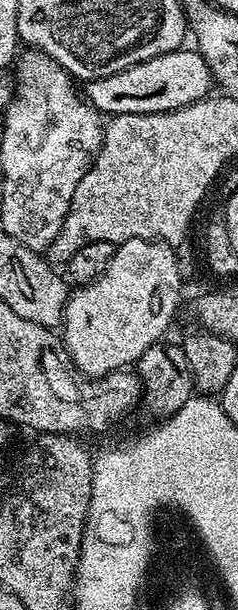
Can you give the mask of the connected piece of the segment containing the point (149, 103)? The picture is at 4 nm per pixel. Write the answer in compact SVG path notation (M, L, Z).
M184 46L176 52L166 52L145 62L137 62L117 74L86 81L85 99L99 113L108 117L121 114L153 114L172 112L174 108L184 108L187 104L206 100L212 91L210 88L213 88L213 77L205 58L201 58L198 50Z

